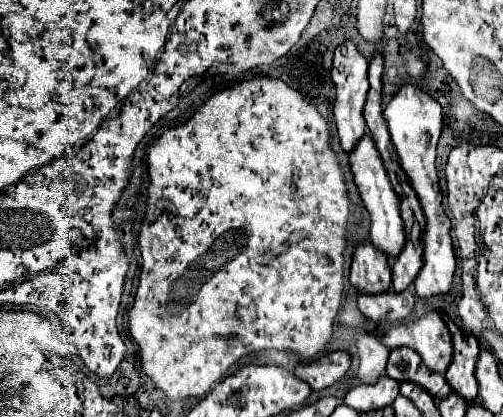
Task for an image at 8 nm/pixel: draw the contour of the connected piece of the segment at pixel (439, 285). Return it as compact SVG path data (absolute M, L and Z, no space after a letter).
M404 84L386 104L384 108L384 118L390 130L392 144L398 154L398 162L402 170L408 176L410 186L414 188L426 226L422 230L422 242L424 242L424 264L416 276L414 288L418 296L428 298L428 296L438 296L444 294L450 284L452 276L456 270L456 258L452 250L452 240L450 240L450 218L446 216L442 208L442 192L438 186L438 174L434 168L436 160L436 144L442 132L442 108L440 104L430 98L426 92L412 84Z

